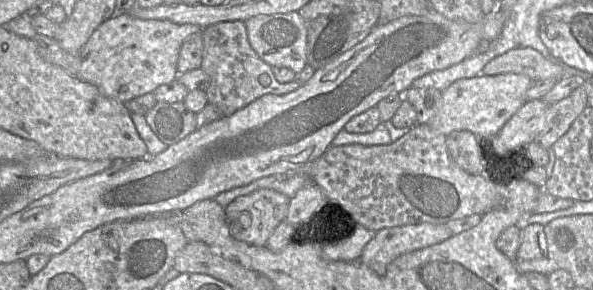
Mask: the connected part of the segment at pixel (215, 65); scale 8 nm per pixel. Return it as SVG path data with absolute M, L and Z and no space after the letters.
M225 21L211 25L202 30L203 36L203 60L201 69L210 77L211 83L205 91L208 103L215 106L222 116L230 116L237 110L244 108L254 100L265 94L284 95L298 89L303 84L294 79L288 83L277 81L272 66L264 62L252 49L247 35L246 24L243 21Z

